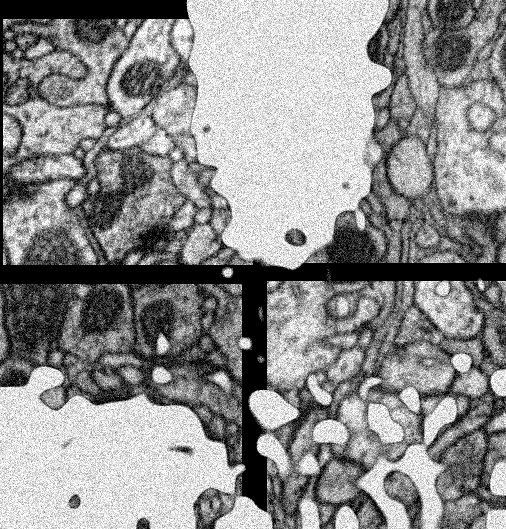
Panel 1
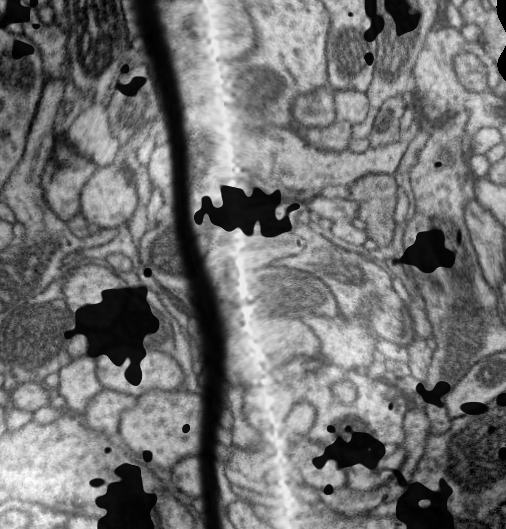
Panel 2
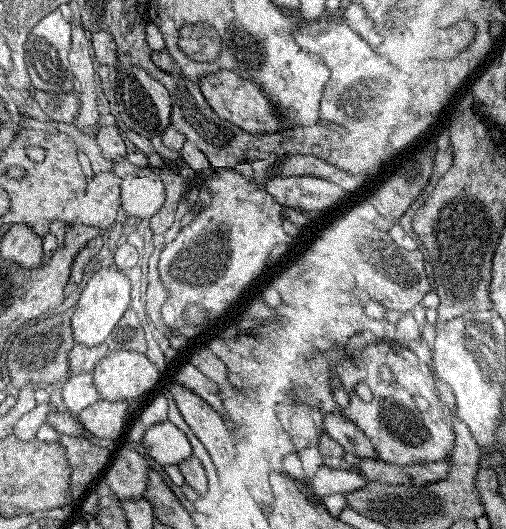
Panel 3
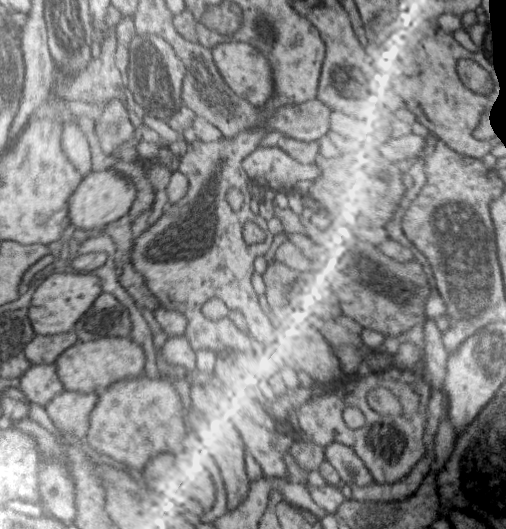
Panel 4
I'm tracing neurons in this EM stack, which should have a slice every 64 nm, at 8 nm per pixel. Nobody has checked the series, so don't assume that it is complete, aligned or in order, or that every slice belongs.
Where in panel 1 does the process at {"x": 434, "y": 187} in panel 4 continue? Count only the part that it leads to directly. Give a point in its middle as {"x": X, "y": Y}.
{"x": 50, "y": 259}

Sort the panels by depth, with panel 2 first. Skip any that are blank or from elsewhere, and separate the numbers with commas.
2, 4, 3, 1

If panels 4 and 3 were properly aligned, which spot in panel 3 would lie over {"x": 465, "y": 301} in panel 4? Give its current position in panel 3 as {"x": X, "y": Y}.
{"x": 454, "y": 291}

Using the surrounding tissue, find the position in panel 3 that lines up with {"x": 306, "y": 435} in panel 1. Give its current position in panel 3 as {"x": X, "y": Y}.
{"x": 193, "y": 395}

